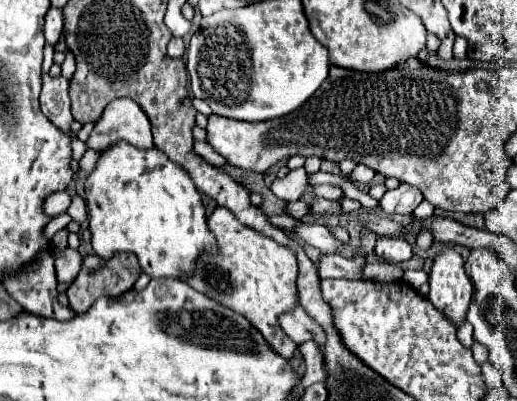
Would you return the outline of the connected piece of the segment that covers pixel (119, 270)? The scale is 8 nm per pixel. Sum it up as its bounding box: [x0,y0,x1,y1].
[67,252,141,314]

